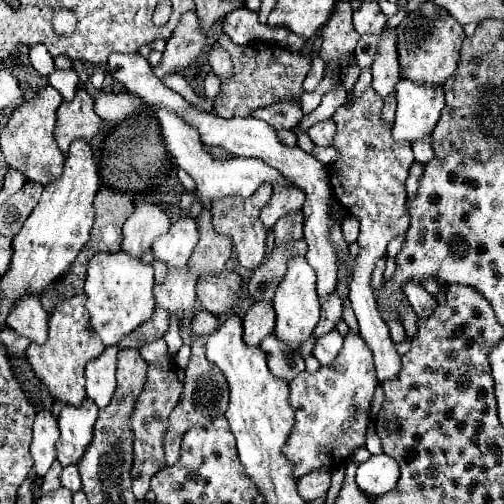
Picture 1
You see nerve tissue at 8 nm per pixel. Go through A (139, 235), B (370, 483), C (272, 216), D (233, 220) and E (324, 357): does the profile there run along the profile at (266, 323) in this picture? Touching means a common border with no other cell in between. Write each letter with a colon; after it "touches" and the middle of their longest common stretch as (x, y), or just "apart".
A: apart
B: apart
C: apart
D: apart
E: apart

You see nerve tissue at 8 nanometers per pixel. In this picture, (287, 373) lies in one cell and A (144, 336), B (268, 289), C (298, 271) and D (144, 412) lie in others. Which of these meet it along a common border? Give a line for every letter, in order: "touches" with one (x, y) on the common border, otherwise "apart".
A: apart
B: apart
C: touches (283, 345)
D: apart

